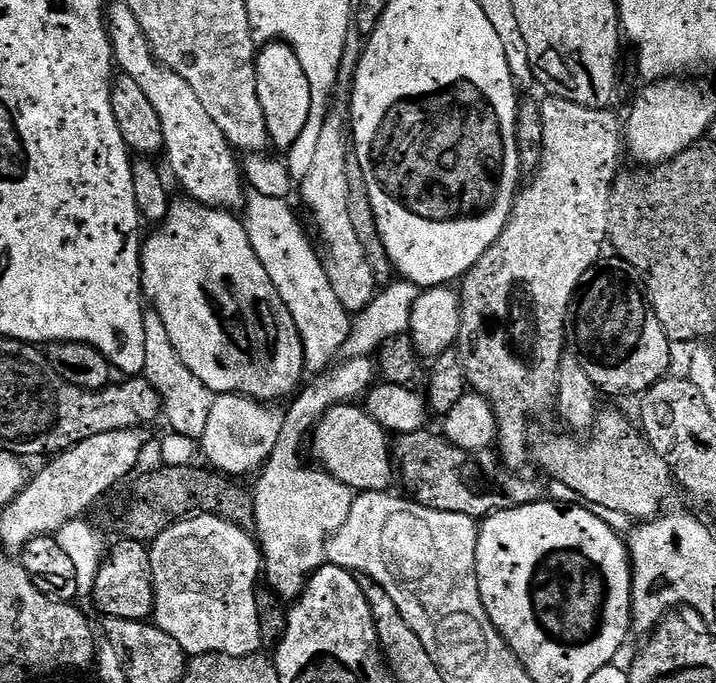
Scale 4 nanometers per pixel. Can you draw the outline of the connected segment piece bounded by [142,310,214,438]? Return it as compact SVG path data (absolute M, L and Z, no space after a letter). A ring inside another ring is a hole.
M155 310L145 311L144 330L146 340L146 366L142 373L143 379L154 386L154 390L160 395L162 405L162 416L168 419L169 429L183 436L200 438L206 430L207 418L210 415L210 408L214 393L190 370L186 370L186 362L178 358L178 350L170 342L170 334L166 334L166 326L162 323L162 318L158 318Z

